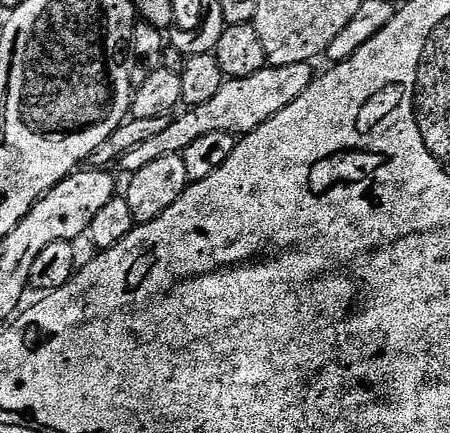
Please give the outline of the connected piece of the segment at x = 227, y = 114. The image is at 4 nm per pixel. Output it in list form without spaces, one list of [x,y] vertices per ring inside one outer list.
[[[313,63],[275,68],[267,66],[256,74],[248,74],[248,78],[223,79],[220,91],[210,101],[182,110],[186,112],[179,111],[162,133],[140,142],[140,146],[132,146],[132,150],[122,156],[120,167],[126,174],[144,170],[148,162],[156,162],[156,158],[164,158],[164,154],[181,154],[188,146],[192,146],[192,142],[196,142],[196,138],[204,138],[208,134],[222,132],[225,136],[241,138],[255,132],[260,125],[280,114],[280,110],[296,102],[296,98],[300,98],[300,94],[310,88],[316,79],[314,67]]]

